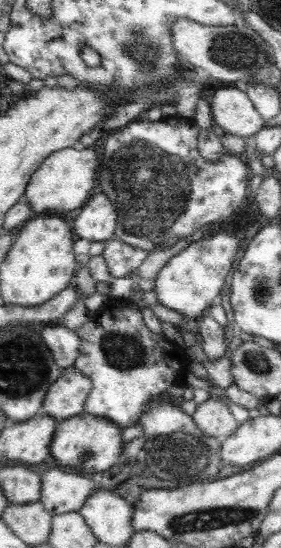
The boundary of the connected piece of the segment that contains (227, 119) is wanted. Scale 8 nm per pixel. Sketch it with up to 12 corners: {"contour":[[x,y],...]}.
{"contour":[[208,92],[212,124],[242,138],[265,127],[246,94]]}

